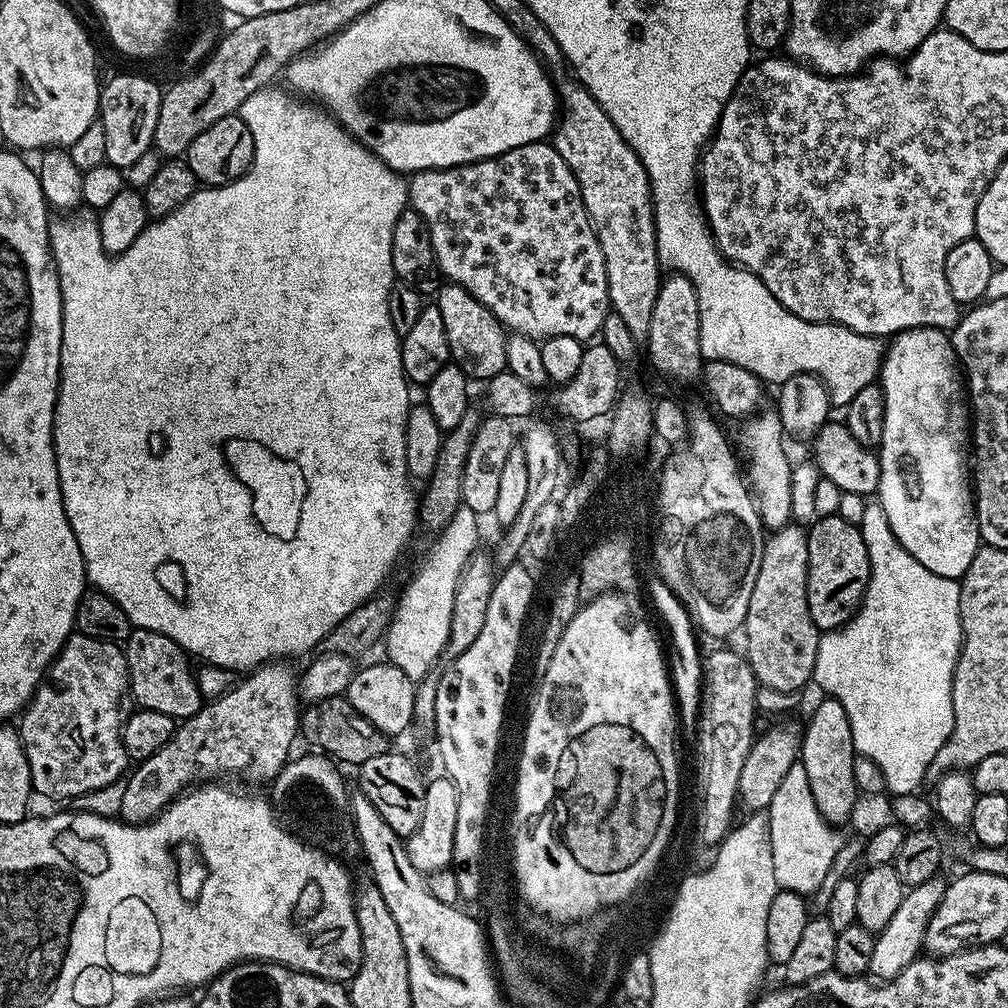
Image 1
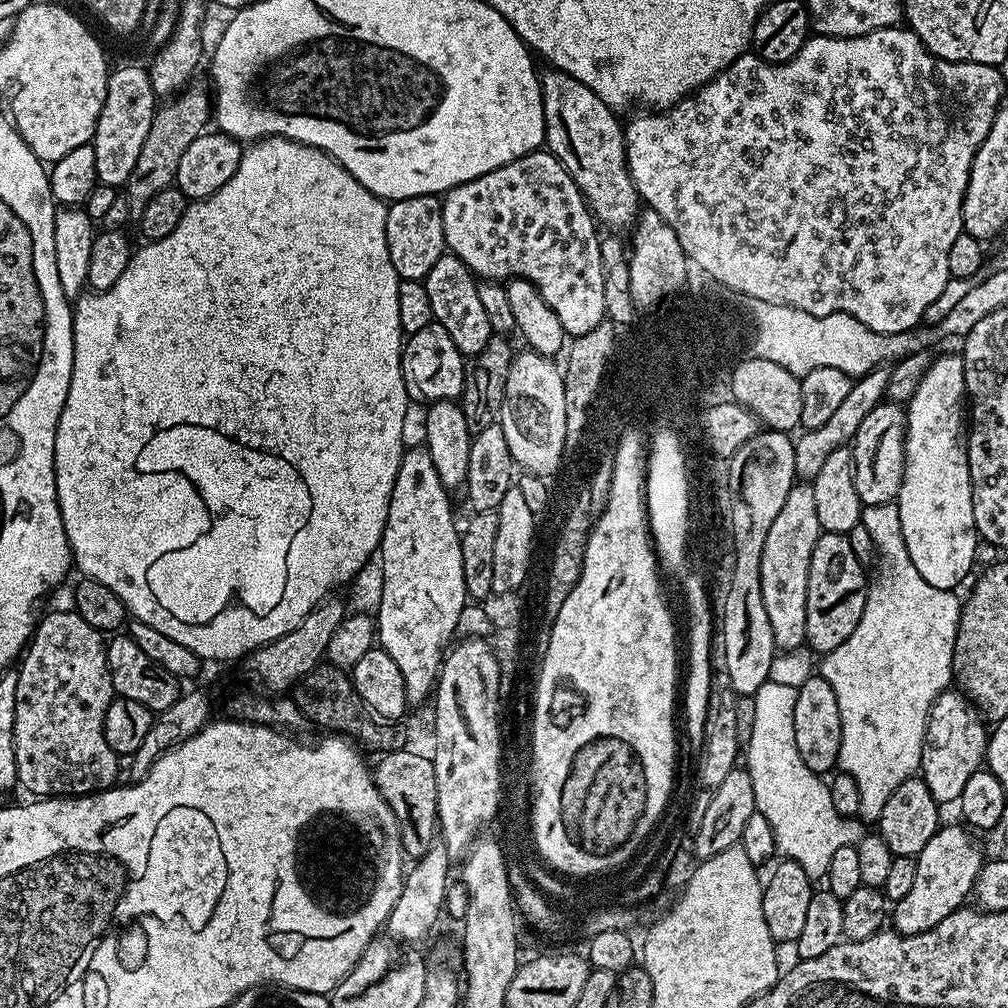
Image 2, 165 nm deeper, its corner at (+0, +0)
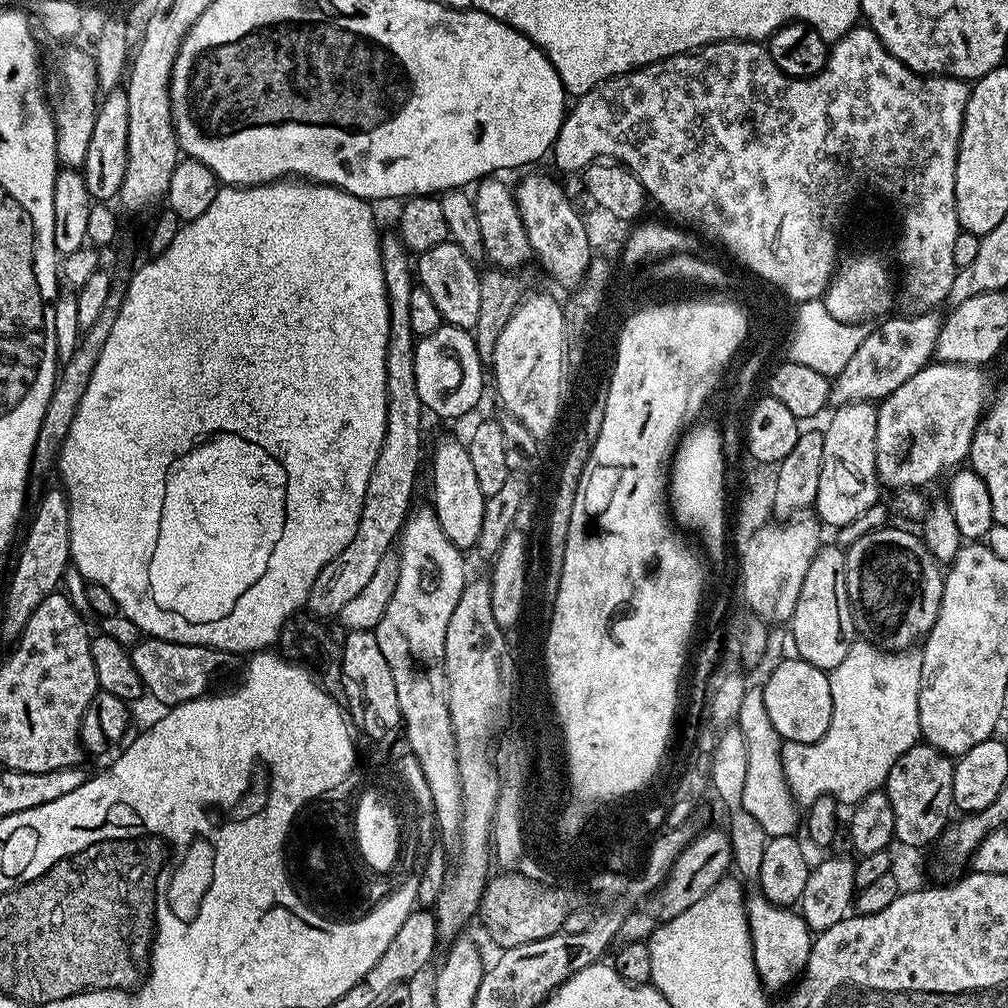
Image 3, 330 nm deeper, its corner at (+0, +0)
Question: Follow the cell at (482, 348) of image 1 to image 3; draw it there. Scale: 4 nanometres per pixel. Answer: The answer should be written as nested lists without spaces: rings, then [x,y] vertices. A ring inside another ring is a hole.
[[[451,242],[434,246],[434,250],[419,253],[414,264],[415,279],[419,287],[424,288],[426,294],[430,294],[434,306],[438,306],[438,314],[443,323],[469,330],[475,329],[478,322],[478,290],[481,277],[481,273],[476,272],[476,268],[474,261],[466,258],[460,247]]]

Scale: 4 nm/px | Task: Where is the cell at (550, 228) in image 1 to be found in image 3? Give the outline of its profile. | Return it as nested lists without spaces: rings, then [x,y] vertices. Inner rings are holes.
[[[524,176],[520,185],[514,188],[517,208],[526,234],[530,238],[533,257],[557,280],[565,284],[568,290],[575,289],[592,265],[594,251],[587,241],[585,217],[572,205],[570,197],[556,180],[548,176]]]

